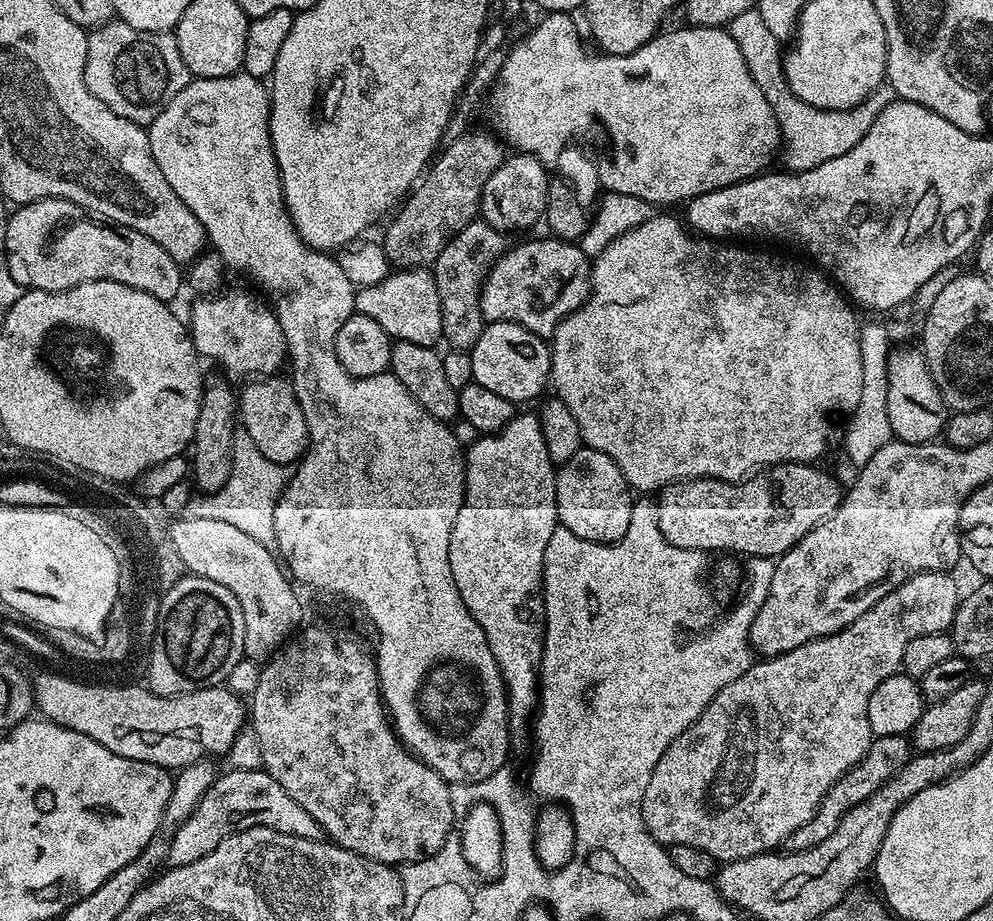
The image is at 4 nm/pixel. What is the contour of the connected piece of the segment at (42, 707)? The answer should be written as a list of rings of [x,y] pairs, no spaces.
[[[44,672],[34,680],[34,704],[43,719],[86,734],[86,738],[94,738],[94,742],[106,746],[106,750],[114,750],[114,754],[122,754],[122,758],[150,762],[169,770],[179,770],[195,760],[223,757],[246,727],[245,701],[227,686],[203,688],[181,696],[160,696],[144,686],[119,688],[116,684],[83,684],[68,676]]]

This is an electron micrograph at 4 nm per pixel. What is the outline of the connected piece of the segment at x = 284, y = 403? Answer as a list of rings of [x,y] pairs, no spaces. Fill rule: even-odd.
[[[273,374],[253,379],[244,389],[238,392],[238,420],[250,434],[254,446],[270,462],[281,466],[291,465],[299,461],[308,447],[308,431],[306,418],[302,414],[302,406],[298,406],[298,398],[294,394],[291,379],[283,375]]]

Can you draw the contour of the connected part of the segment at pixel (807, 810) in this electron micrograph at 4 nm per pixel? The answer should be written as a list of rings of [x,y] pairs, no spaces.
[[[920,572],[917,576],[911,576],[902,586],[888,592],[882,602],[875,604],[862,618],[850,622],[850,626],[843,628],[841,632],[835,632],[829,636],[823,636],[817,640],[806,642],[806,646],[798,646],[798,650],[780,652],[776,656],[757,659],[742,674],[742,678],[734,678],[730,686],[718,690],[718,694],[706,706],[706,710],[684,731],[675,742],[662,754],[658,766],[654,766],[654,774],[650,774],[650,786],[648,795],[644,797],[644,818],[648,821],[648,833],[659,844],[681,844],[682,846],[698,846],[698,850],[706,850],[706,854],[714,854],[717,862],[729,860],[745,860],[751,856],[758,856],[761,852],[771,852],[779,849],[780,843],[791,841],[792,835],[800,826],[806,826],[810,818],[820,808],[826,794],[835,786],[849,770],[858,762],[864,760],[864,755],[870,750],[873,742],[870,730],[870,718],[868,717],[868,703],[870,694],[878,690],[886,678],[897,675],[901,671],[902,650],[906,650],[906,642],[918,638],[922,634],[934,634],[935,632],[948,632],[952,626],[952,619],[962,599],[962,592],[956,589],[956,584],[951,580],[948,572]]]

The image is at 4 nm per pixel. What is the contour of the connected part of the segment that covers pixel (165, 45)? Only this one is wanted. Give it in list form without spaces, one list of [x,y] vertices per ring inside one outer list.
[[[109,22],[88,32],[88,61],[84,67],[84,81],[86,86],[90,86],[90,94],[106,102],[114,114],[147,126],[190,83],[190,73],[186,62],[182,62],[182,54],[178,54],[175,35],[168,32],[139,32],[129,24]]]

